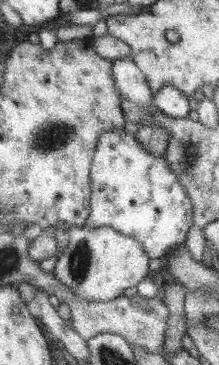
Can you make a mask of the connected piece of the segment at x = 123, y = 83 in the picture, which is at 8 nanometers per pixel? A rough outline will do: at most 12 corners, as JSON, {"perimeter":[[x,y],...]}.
{"perimeter":[[130,58],[112,60],[122,98],[153,104],[149,81]]}

